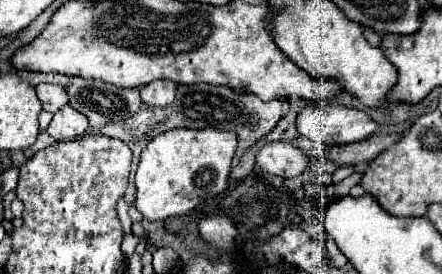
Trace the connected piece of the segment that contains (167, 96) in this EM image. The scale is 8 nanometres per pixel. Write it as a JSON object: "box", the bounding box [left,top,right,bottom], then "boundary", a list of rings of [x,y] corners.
{"box":[140,80,176,108],"boundary":[[[156,80],[156,82],[150,82],[150,84],[142,86],[140,88],[140,96],[142,96],[144,104],[156,106],[156,108],[164,108],[164,106],[174,102],[176,84],[170,82],[170,80]]]}

